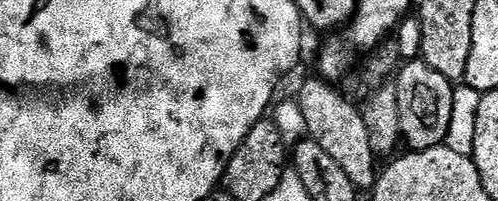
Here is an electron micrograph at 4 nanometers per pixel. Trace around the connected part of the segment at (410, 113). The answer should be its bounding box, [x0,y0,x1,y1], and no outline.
[396,61,455,151]

